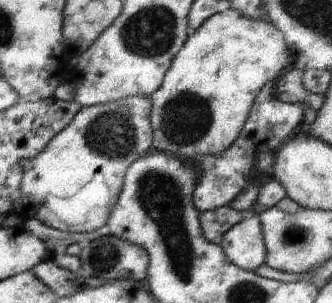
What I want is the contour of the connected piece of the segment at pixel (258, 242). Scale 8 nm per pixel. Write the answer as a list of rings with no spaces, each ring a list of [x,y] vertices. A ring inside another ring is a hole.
[[[256,213],[233,225],[218,245],[227,260],[243,270],[252,272],[266,263],[266,246]]]

